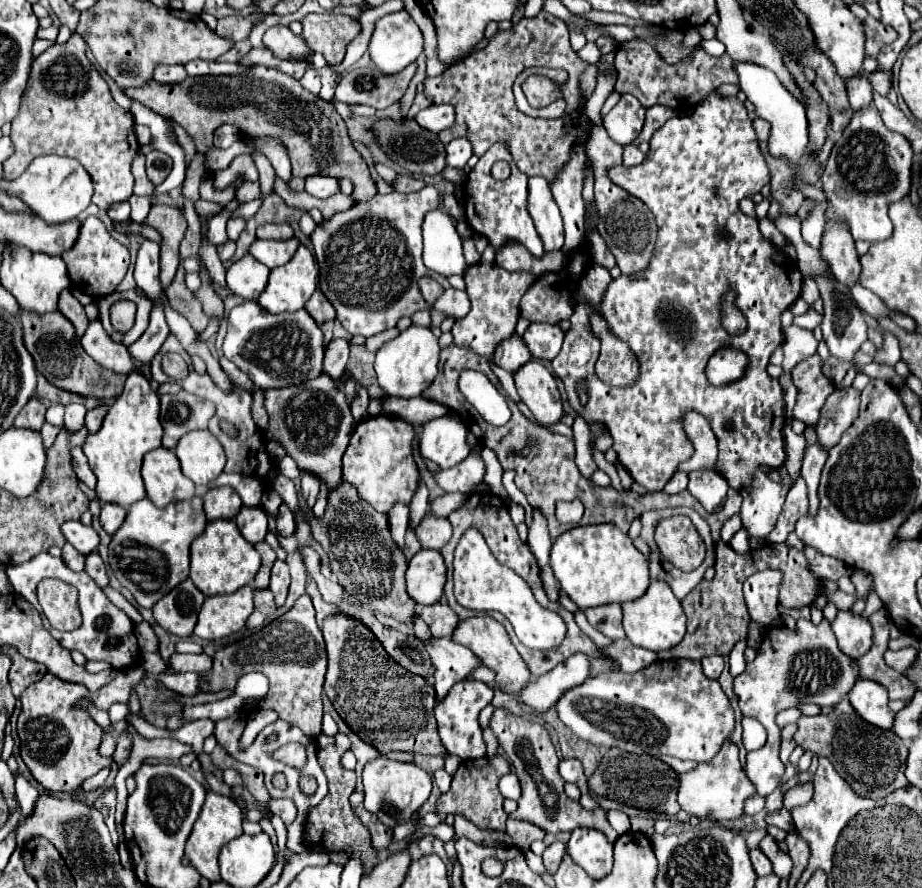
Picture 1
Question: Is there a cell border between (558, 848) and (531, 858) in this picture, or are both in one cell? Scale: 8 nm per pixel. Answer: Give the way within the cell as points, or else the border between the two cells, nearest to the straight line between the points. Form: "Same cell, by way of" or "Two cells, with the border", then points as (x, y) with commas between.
Two cells, with the border (541, 856), (543, 857), (543, 865), (545, 865), (545, 869), (547, 869), (548, 874)

